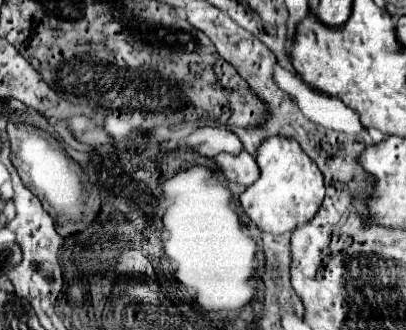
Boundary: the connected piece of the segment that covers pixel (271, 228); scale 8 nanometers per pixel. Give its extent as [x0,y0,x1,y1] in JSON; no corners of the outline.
[239,137,325,233]

